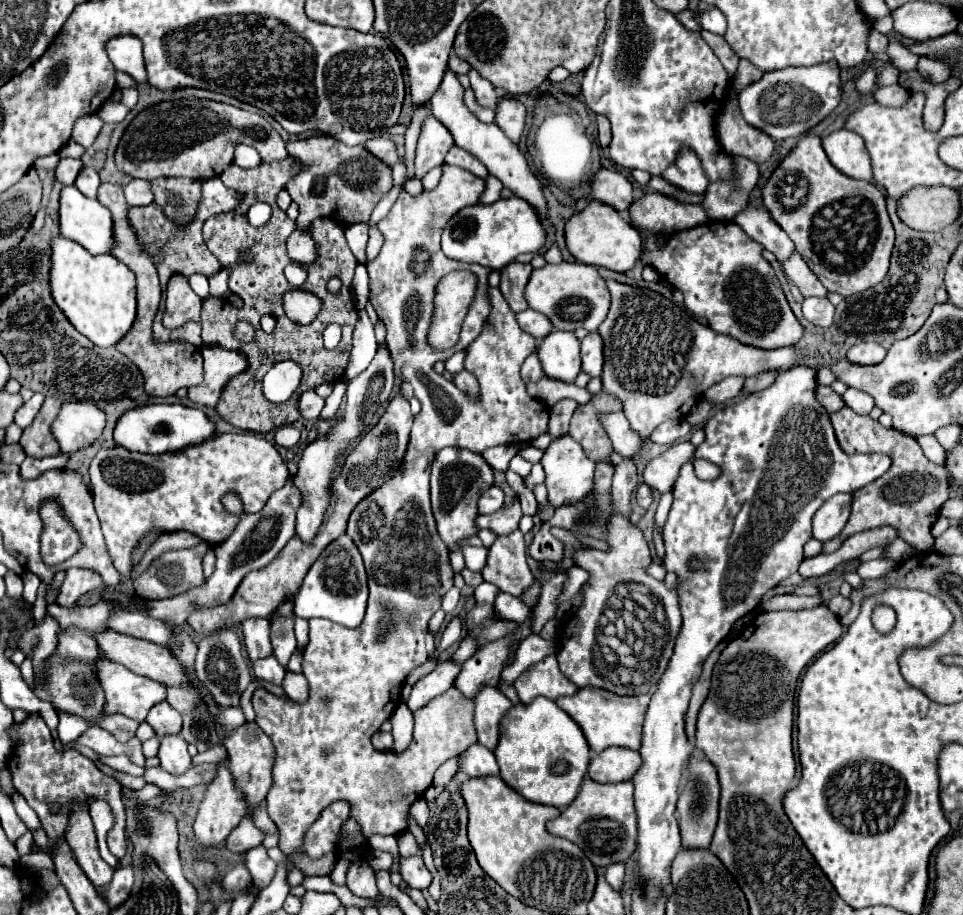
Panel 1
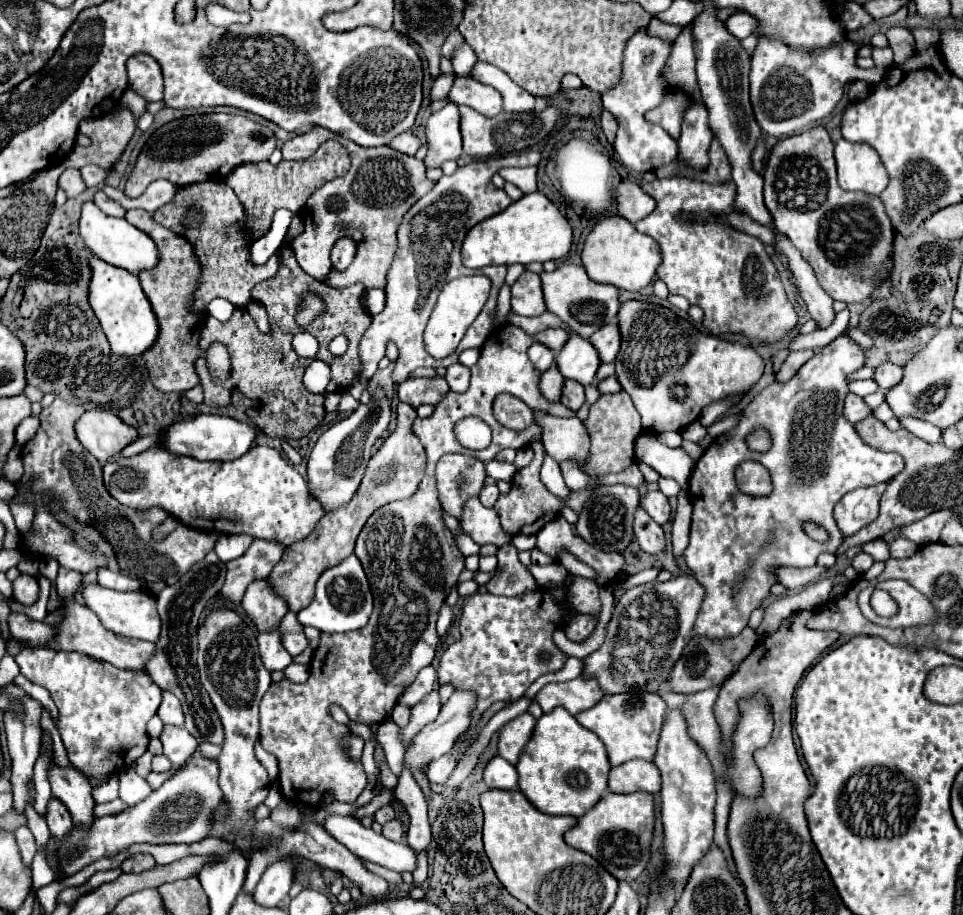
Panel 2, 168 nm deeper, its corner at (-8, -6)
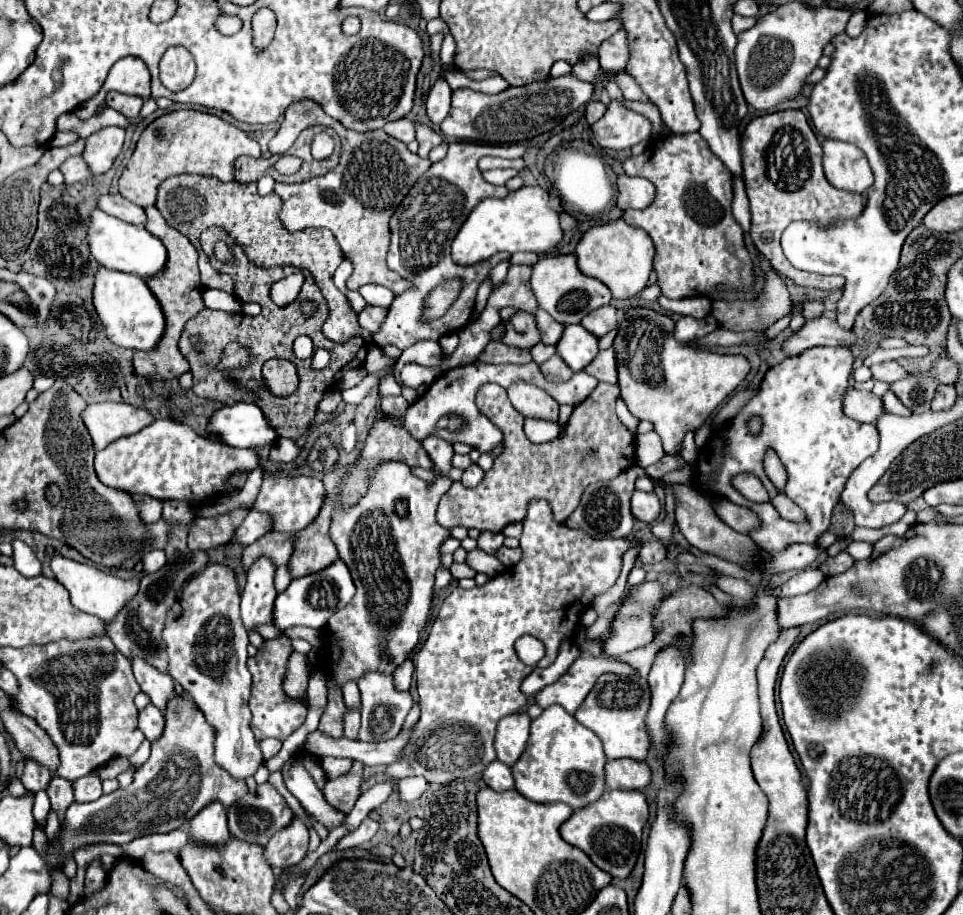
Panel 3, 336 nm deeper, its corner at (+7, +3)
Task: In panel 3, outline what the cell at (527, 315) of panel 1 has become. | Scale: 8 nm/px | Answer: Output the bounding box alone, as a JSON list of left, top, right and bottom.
[533,309,565,345]

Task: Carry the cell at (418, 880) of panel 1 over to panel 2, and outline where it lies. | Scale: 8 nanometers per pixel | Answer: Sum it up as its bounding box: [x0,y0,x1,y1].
[324,814,416,872]

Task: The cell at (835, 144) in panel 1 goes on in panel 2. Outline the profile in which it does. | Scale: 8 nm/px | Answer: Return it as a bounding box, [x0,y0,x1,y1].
[834,138,888,196]

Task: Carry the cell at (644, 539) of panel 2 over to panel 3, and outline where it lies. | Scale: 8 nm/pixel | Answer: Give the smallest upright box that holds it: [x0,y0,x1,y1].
[641,539,667,565]

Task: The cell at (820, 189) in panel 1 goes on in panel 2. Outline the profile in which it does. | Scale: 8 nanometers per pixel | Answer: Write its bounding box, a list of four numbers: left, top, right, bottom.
[764,126,894,304]

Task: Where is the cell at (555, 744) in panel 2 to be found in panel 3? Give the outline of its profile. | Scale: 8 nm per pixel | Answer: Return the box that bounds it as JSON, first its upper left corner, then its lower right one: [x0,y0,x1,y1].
[511,705,605,809]

